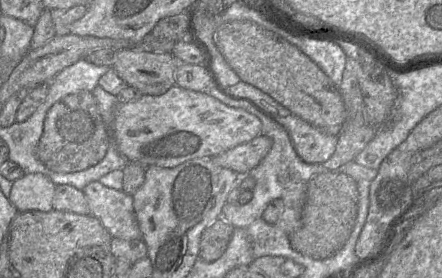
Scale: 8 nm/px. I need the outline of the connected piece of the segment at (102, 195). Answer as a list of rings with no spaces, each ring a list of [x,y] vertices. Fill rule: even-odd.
[[[99,181],[90,182],[82,191],[90,214],[101,222],[112,238],[142,239],[132,195],[103,186]]]

